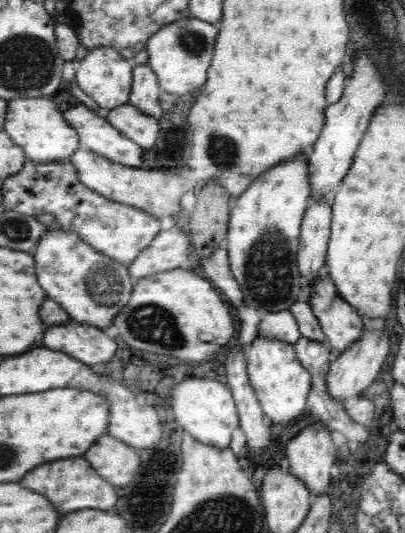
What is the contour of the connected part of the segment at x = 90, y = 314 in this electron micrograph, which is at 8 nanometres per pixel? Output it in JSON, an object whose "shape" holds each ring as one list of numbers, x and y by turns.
{"shape":[[48,222,48,230,38,240,32,255,38,284,48,298,58,302,74,321,104,331,112,326,118,312,129,304,134,279,129,275,128,267,84,244,76,232,64,232,55,223]]}

